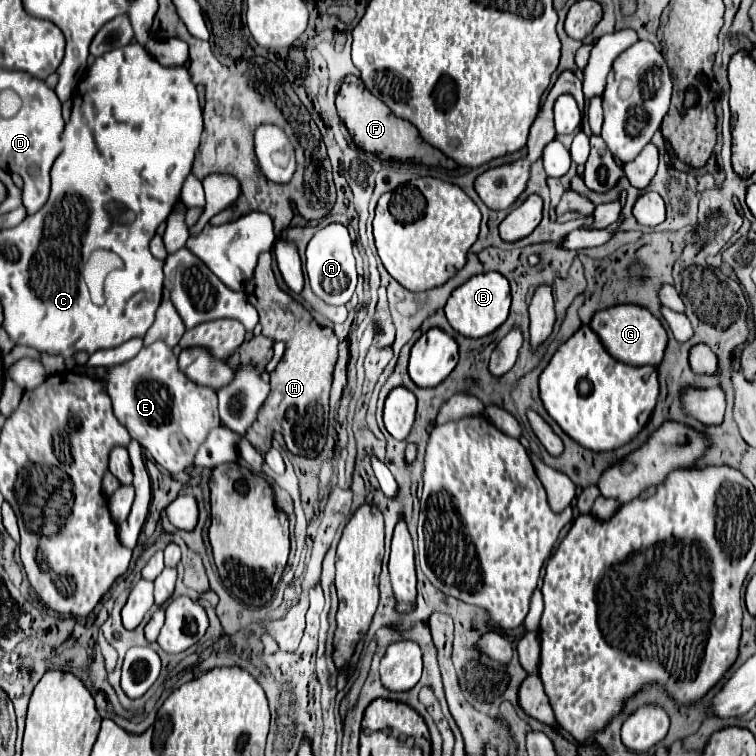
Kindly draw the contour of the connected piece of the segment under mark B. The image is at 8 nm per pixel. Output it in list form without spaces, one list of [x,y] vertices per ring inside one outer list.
[[[485,272],[469,278],[465,284],[461,284],[451,298],[447,300],[445,314],[449,324],[467,338],[481,338],[497,330],[509,316],[511,306],[511,294],[509,294],[509,282],[499,272]]]

